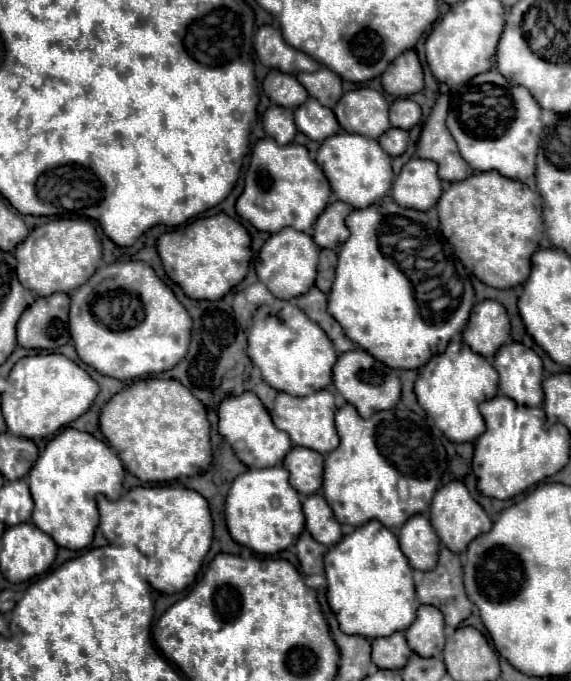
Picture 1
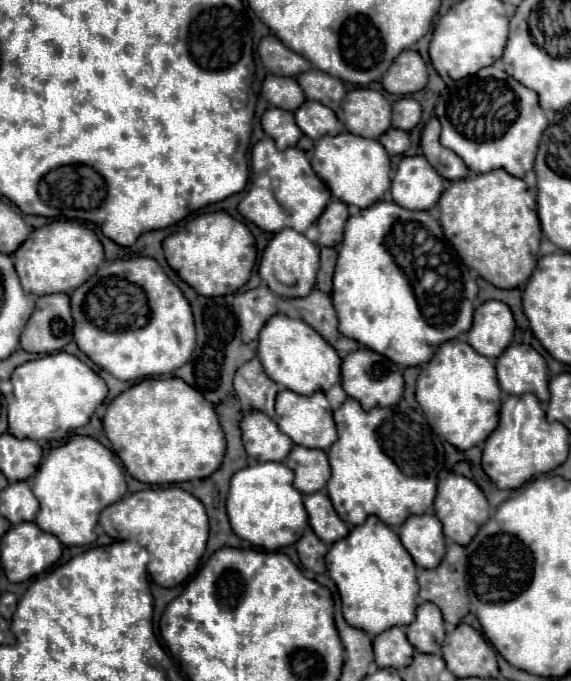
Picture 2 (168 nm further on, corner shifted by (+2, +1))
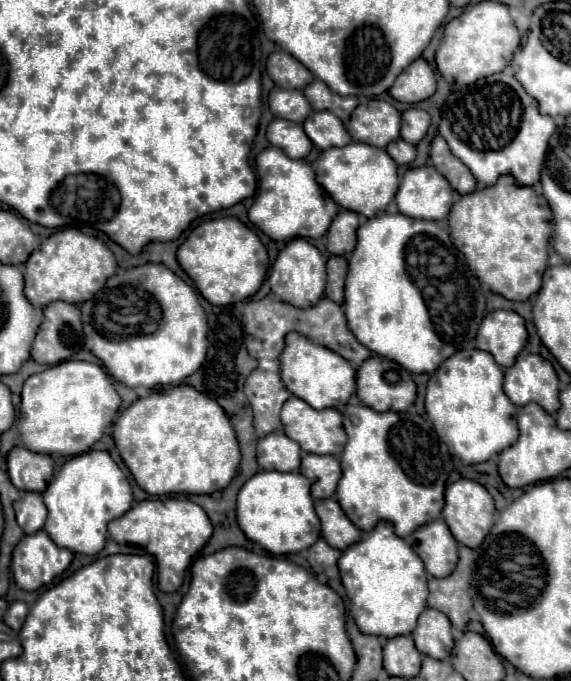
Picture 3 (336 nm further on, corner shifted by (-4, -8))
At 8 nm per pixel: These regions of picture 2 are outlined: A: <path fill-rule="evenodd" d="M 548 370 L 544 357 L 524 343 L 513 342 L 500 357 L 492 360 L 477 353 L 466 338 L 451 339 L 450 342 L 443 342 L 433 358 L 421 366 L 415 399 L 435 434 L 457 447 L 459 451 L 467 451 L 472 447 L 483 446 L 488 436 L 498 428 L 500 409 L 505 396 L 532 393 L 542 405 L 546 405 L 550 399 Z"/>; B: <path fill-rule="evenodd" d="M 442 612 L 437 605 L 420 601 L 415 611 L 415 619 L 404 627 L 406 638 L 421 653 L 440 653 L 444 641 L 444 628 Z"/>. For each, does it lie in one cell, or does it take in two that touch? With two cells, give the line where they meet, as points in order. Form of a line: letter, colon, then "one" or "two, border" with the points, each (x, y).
A: two, border (493, 360), (498, 386), (504, 396)
B: one

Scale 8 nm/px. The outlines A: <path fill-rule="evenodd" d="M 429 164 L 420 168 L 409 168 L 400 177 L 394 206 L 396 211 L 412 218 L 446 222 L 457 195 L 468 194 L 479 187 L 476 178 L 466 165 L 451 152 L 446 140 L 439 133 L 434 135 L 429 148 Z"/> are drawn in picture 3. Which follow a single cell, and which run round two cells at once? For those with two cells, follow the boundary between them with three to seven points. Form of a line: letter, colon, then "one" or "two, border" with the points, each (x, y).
A: two, border (429, 163), (444, 178), (457, 194)

